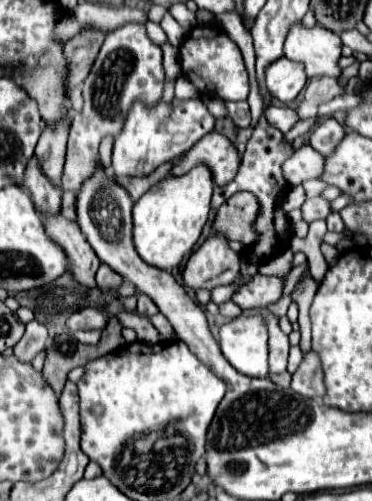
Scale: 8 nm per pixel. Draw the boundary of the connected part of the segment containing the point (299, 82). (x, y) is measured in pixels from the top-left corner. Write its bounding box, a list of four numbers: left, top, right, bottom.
[265,58,307,104]

